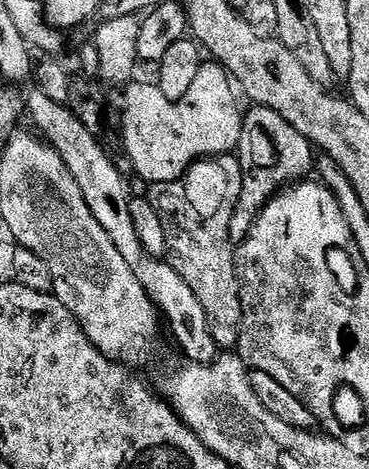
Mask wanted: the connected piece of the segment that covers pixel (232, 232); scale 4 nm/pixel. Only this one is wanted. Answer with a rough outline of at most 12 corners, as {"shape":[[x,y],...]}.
{"shape":[[248,109],[237,149],[236,246],[253,210],[302,181],[313,146],[281,114]]}

